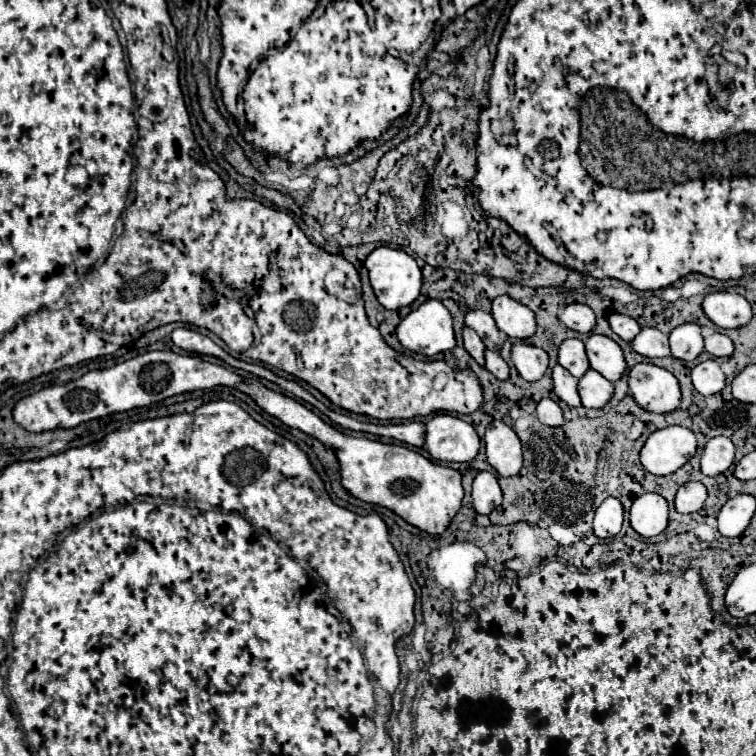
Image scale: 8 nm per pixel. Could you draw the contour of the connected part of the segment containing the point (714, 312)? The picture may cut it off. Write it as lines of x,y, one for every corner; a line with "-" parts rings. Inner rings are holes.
713,292
703,300
705,316
719,328
739,328
751,320
751,306
741,294

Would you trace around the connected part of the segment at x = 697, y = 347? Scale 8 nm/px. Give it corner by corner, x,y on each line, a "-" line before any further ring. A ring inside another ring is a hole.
681,324
669,334
671,356
679,360
695,360
703,352
701,328
697,324

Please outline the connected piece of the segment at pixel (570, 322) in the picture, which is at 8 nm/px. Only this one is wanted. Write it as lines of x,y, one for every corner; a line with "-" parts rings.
567,304
559,312
559,320
575,332
589,332
595,328
595,314
585,304

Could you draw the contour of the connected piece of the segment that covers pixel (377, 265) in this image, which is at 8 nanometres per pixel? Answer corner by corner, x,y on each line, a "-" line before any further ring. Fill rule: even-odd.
379,246
365,258
365,268
369,272
369,282
371,282
371,288
377,296
377,300
387,310
397,310
397,308
409,306
419,296
421,268
407,252
397,250
397,248
389,248
389,246

